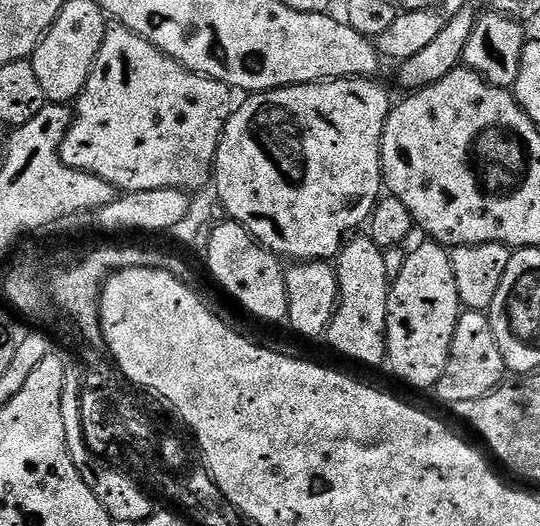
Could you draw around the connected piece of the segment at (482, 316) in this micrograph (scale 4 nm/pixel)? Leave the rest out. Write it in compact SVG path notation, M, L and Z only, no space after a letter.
M465 310L457 321L455 336L451 340L447 368L435 387L438 400L449 404L456 404L459 400L479 400L500 386L506 374L505 361L499 356L499 344L495 344L488 313Z

